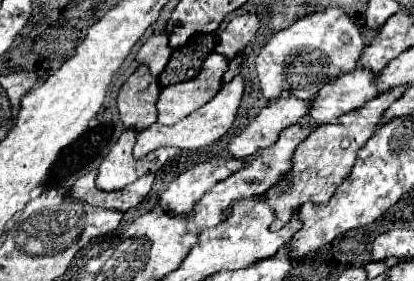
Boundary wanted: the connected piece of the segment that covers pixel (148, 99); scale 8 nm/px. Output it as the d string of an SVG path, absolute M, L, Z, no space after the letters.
M139 67L119 89L117 109L121 123L127 129L143 131L157 121L155 99L161 87L157 77L149 75L147 67Z

